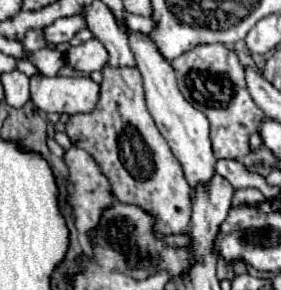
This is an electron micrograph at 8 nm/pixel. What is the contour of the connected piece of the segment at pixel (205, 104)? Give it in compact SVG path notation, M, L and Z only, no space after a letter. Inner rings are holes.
M197 45L171 61L179 91L211 123L211 143L217 159L243 159L249 155L249 135L263 121L263 111L251 101L243 81L243 65L225 45Z

